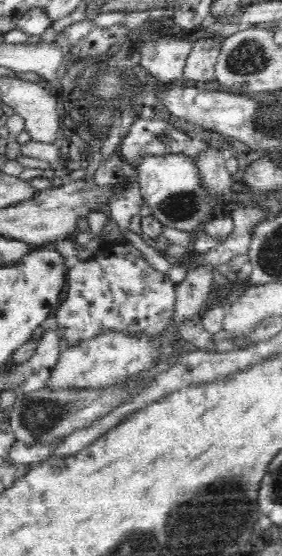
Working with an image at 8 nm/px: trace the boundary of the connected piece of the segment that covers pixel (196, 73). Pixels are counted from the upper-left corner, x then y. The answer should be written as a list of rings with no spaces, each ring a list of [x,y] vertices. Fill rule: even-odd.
[[[219,37],[199,38],[192,45],[186,60],[183,78],[193,82],[213,82],[216,78],[215,64],[222,47]]]

